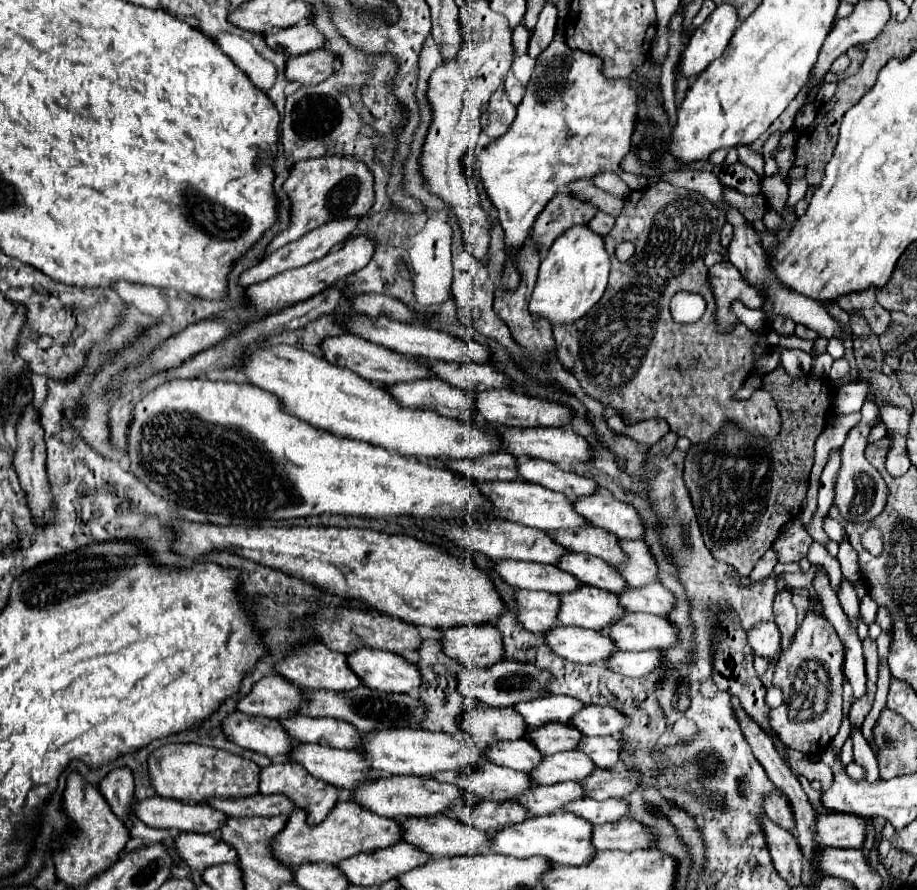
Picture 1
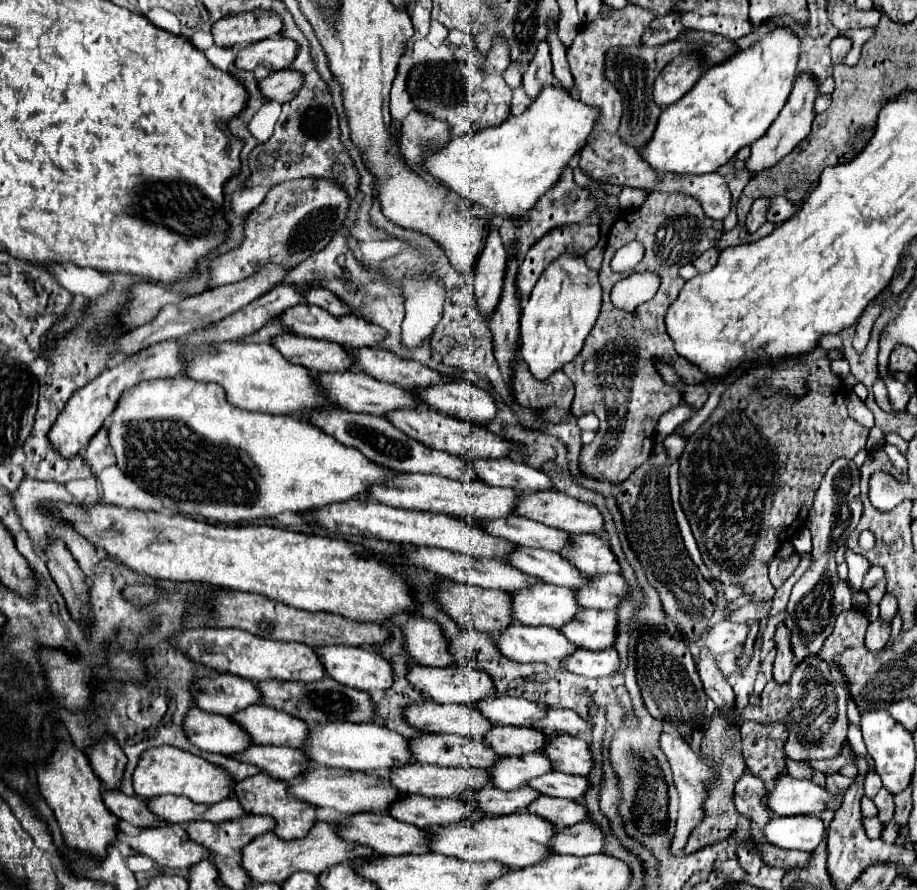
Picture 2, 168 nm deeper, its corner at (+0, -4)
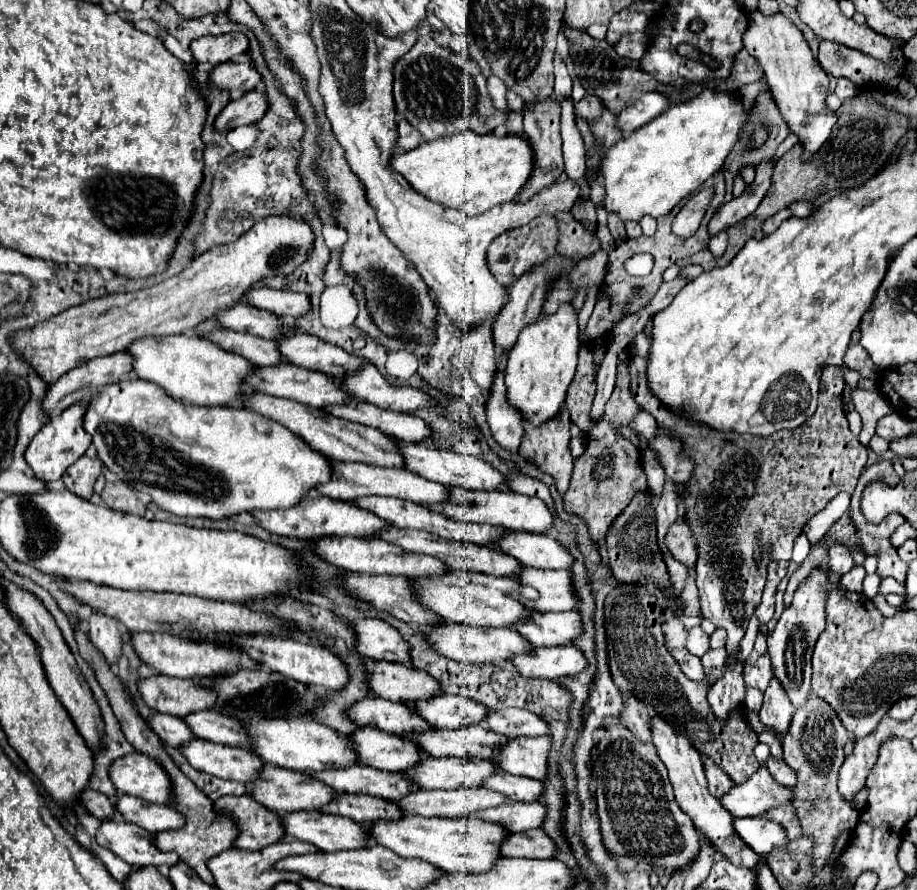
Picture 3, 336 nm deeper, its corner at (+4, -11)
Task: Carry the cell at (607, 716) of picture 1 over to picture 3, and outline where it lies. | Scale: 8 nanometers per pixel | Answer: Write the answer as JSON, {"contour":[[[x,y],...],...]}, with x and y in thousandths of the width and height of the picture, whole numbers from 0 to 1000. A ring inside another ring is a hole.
{"contour":[[[568,796],[538,798],[535,802],[531,802],[531,811],[527,811],[527,816],[533,820],[542,820],[553,829],[590,827],[590,825],[597,825],[599,820],[590,807]]]}

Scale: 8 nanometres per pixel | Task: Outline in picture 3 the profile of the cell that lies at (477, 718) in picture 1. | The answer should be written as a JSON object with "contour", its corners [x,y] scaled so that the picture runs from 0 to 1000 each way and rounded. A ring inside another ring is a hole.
{"contour":[[[400,782],[381,796],[381,807],[391,816],[407,816],[424,825],[461,822],[470,818],[461,807],[450,802],[439,789],[426,789],[409,782]]]}

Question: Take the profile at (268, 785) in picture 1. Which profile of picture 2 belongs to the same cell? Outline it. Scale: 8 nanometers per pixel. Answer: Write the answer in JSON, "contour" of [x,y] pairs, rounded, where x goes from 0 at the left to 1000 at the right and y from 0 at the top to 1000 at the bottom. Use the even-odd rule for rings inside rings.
{"contour":[[[280,869],[278,873],[269,873],[269,875],[261,878],[256,882],[256,893],[258,893],[258,898],[267,911],[272,911],[272,913],[276,911],[278,916],[298,918],[302,922],[300,936],[306,943],[330,940],[339,931],[339,927],[346,922],[344,920],[344,907],[339,907],[337,902],[326,902],[326,898],[317,898],[317,893],[313,893],[313,878],[296,875],[293,871],[287,871],[287,869]]]}

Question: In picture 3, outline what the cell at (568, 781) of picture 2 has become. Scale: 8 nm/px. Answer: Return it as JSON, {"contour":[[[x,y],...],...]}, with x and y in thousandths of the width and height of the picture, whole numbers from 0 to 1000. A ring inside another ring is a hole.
{"contour":[[[540,870],[540,874],[531,874],[527,885],[553,892],[553,897],[588,897],[592,890],[592,879],[573,874],[573,872],[557,872],[557,870]]]}

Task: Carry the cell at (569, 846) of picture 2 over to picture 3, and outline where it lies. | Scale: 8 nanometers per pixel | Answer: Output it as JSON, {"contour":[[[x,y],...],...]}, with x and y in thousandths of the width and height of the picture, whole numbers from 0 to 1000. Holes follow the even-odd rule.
{"contour":[[[588,930],[557,937],[557,942],[549,946],[551,964],[601,964],[603,957],[605,957],[605,948]]]}

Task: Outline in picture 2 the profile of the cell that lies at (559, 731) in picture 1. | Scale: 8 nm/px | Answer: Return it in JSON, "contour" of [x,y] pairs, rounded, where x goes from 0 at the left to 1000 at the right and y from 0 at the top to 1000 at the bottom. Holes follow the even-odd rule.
{"contour":[[[538,817],[531,826],[529,833],[535,835],[538,844],[544,848],[562,848],[566,851],[568,846],[583,846],[592,844],[597,839],[597,828],[590,821],[583,821],[581,817]]]}

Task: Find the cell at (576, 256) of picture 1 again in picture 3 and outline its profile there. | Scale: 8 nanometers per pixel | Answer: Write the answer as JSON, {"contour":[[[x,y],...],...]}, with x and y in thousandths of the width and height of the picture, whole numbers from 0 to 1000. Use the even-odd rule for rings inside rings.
{"contour":[[[614,342],[607,353],[575,366],[566,375],[564,387],[555,396],[553,413],[549,420],[555,447],[553,452],[568,465],[570,472],[577,472],[581,479],[590,479],[592,474],[605,470],[618,447],[618,434],[627,422],[629,391],[631,364],[623,342]]]}

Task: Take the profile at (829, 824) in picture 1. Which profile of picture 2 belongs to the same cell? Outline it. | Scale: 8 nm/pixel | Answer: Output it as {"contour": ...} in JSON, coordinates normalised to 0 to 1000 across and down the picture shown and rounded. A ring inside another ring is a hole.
{"contour":[[[869,916],[869,918],[845,918],[836,929],[832,929],[836,947],[843,947],[854,954],[889,956],[902,938],[900,925],[889,916]]]}

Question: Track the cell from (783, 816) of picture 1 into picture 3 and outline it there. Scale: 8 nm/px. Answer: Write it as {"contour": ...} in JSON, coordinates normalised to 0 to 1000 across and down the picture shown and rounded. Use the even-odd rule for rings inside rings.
{"contour":[[[767,852],[767,856],[769,856],[769,872],[771,872],[771,885],[773,885],[773,890],[775,890],[775,894],[780,894],[780,897],[784,897],[784,894],[788,894],[793,888],[797,888],[797,883],[799,883],[799,879],[797,879],[797,874],[784,863],[784,861],[780,861],[778,858],[778,854],[773,854],[773,852]]]}

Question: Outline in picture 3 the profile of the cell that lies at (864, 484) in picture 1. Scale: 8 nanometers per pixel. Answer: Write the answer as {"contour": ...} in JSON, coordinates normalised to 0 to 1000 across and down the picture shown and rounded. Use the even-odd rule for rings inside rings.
{"contour":[[[889,640],[867,665],[865,679],[856,683],[845,708],[836,715],[836,735],[841,739],[843,760],[852,766],[867,798],[880,789],[880,780],[884,775],[884,735],[887,726],[897,710],[900,703],[900,674],[904,665],[904,652],[897,640]]]}

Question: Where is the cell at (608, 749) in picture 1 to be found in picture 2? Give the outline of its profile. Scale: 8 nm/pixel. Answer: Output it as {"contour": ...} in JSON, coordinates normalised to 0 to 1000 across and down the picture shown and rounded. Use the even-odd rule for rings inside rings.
{"contour":[[[605,826],[594,839],[594,848],[605,857],[605,866],[625,871],[644,871],[647,864],[644,837],[636,828]]]}

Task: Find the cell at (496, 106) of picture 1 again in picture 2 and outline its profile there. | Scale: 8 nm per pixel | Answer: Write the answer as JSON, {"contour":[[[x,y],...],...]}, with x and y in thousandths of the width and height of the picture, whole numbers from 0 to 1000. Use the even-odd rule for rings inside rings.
{"contour":[[[468,71],[446,80],[446,107],[455,122],[485,134],[496,154],[549,138],[555,131],[559,104],[549,87],[529,82],[522,71]]]}

